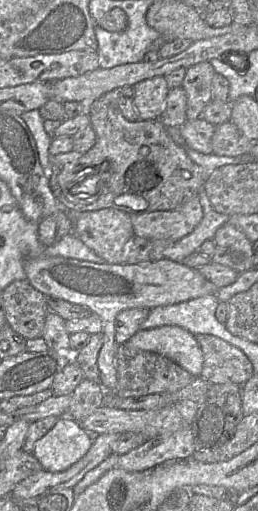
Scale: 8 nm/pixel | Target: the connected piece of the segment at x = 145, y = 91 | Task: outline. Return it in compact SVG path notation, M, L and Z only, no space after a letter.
M155 76L133 85L134 105L139 119L159 119L170 87L165 76Z

